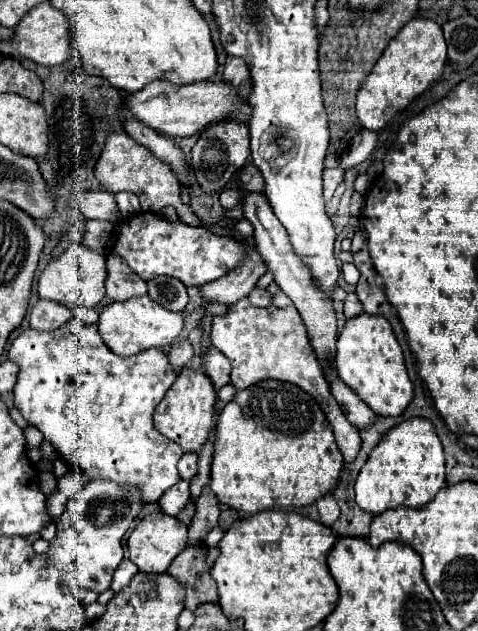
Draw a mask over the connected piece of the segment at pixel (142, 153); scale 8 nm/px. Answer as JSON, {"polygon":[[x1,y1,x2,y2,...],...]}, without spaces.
{"polygon":[[109,132,105,140,105,150,101,150,101,156,95,164,95,178,103,188,109,188,111,192,123,192,123,190,135,192,145,212,159,212,165,206,173,206,177,210,177,216,183,222,201,226,195,212,181,202,179,198,181,186,179,186,179,180,173,176,173,170,163,160,157,160,153,152,149,152,145,146,137,144,131,136,123,132]]}

